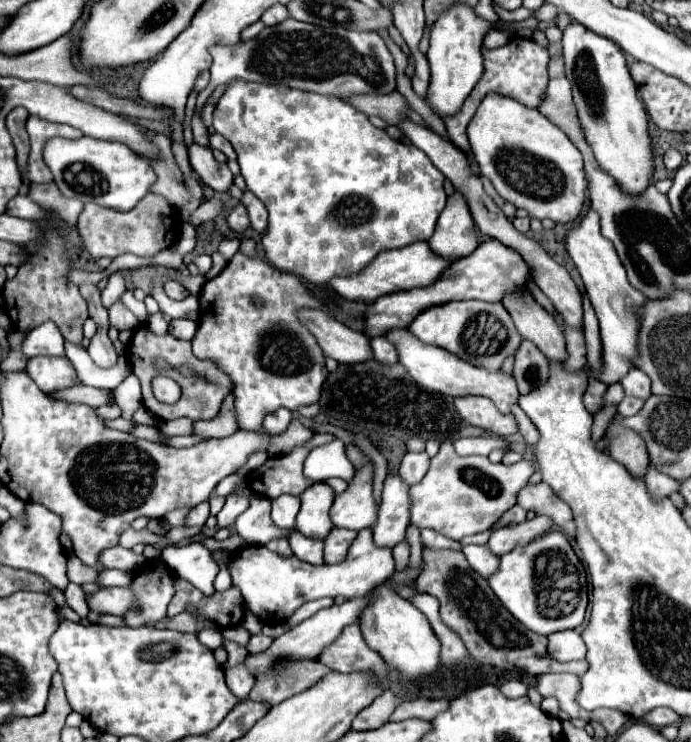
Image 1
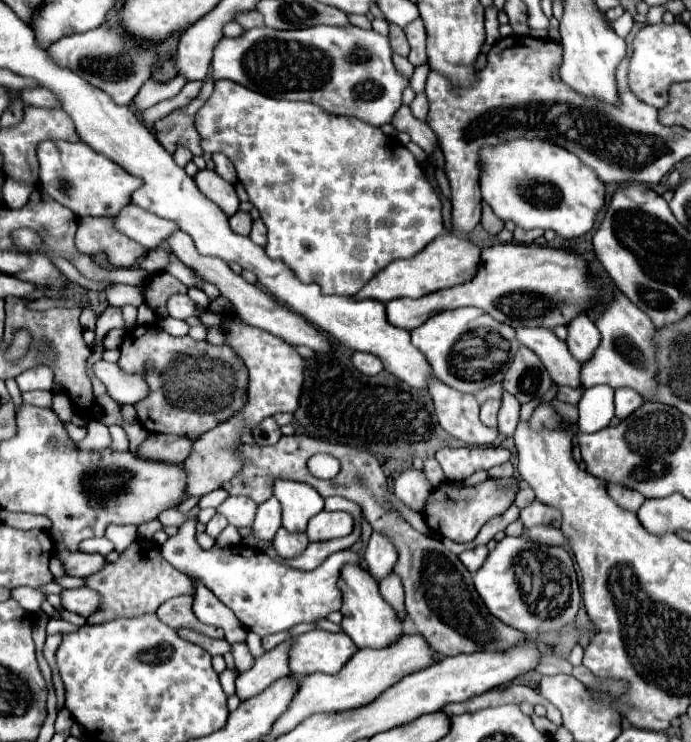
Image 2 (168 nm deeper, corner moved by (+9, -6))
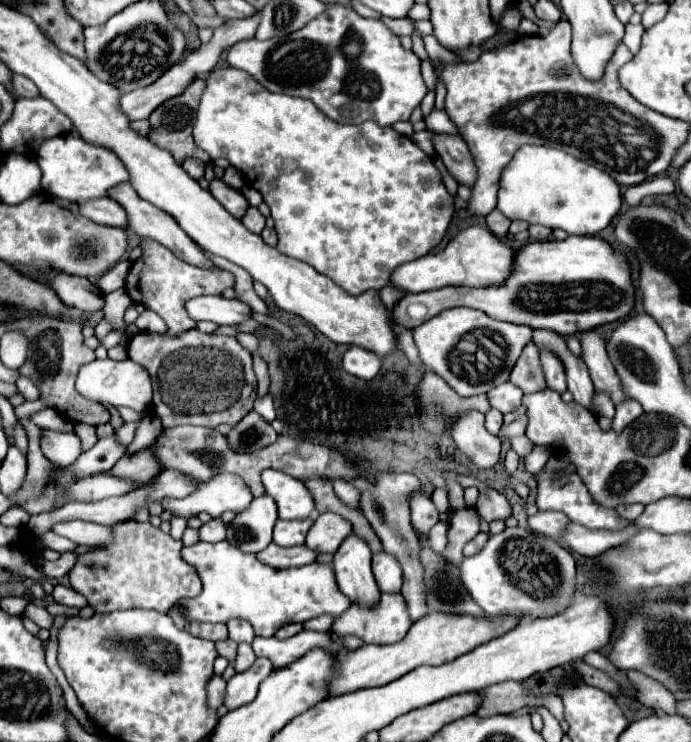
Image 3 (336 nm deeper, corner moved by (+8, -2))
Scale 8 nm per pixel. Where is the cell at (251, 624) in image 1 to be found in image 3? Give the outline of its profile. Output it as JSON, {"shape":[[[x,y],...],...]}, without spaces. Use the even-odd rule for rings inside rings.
{"shape":[[[302,629],[302,633],[278,641],[274,637],[264,639],[264,637],[256,637],[252,641],[252,649],[256,653],[256,657],[266,657],[274,663],[274,667],[286,667],[290,663],[294,663],[296,659],[300,659],[302,655],[306,655],[310,649],[322,649],[326,653],[338,653],[342,649],[342,641],[334,641],[332,635],[320,633],[320,631],[310,631],[310,629]]]}

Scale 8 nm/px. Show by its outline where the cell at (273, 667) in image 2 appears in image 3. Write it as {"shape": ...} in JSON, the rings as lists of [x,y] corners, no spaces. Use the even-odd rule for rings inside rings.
{"shape":[[[256,659],[254,665],[244,671],[244,673],[236,673],[226,687],[226,699],[224,705],[228,709],[236,709],[242,705],[248,705],[256,695],[258,695],[258,687],[260,683],[274,671],[274,665],[270,665],[270,659]]]}

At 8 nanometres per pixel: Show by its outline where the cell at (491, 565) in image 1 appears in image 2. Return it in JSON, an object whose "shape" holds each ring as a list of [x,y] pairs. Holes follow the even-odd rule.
{"shape":[[[479,545],[479,547],[475,547],[475,549],[467,549],[467,551],[463,551],[461,555],[459,555],[459,559],[465,563],[465,567],[473,573],[473,571],[477,571],[477,567],[481,567],[481,563],[485,561],[485,555],[489,553],[489,549],[485,547],[485,545]]]}

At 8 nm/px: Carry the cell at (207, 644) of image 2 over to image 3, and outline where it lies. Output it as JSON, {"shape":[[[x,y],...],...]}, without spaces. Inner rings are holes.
{"shape":[[[224,639],[224,641],[218,641],[216,643],[216,651],[218,651],[218,655],[222,655],[222,657],[226,657],[228,661],[232,661],[234,657],[236,657],[236,643],[234,641],[230,641],[230,639]]]}

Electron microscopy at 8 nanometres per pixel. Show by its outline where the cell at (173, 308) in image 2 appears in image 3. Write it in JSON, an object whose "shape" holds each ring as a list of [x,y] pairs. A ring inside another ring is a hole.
{"shape":[[[216,295],[194,297],[186,301],[186,311],[194,321],[214,321],[218,325],[238,325],[250,319],[250,307],[236,299]]]}

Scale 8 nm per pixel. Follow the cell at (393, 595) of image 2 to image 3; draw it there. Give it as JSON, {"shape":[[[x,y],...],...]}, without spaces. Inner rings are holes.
{"shape":[[[382,593],[376,609],[348,607],[334,619],[330,631],[340,637],[358,635],[364,643],[388,645],[402,639],[410,625],[410,615],[406,615],[406,599],[402,599],[402,593]]]}

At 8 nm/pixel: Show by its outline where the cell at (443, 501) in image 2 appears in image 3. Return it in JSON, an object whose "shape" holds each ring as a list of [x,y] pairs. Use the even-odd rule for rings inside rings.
{"shape":[[[454,509],[452,511],[452,519],[448,525],[448,547],[444,549],[444,557],[450,563],[460,565],[460,561],[464,559],[462,549],[464,545],[474,539],[474,535],[478,535],[480,531],[480,515],[476,509]]]}

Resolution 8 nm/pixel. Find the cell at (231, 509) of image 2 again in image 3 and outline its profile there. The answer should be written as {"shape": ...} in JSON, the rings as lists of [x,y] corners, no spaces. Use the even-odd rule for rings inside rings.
{"shape":[[[232,473],[216,475],[210,481],[200,481],[194,495],[184,499],[164,499],[162,507],[174,511],[178,517],[194,517],[200,511],[220,517],[224,511],[240,513],[252,503],[252,493],[242,481],[242,477]]]}

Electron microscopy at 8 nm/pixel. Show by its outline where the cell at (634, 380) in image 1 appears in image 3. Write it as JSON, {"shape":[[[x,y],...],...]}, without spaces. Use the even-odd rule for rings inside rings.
{"shape":[[[624,399],[616,405],[616,415],[612,419],[612,429],[622,431],[628,423],[632,423],[638,415],[642,415],[642,405],[634,399]]]}

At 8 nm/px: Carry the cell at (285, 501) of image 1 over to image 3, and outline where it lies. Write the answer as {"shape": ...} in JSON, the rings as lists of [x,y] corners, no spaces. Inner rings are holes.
{"shape":[[[270,495],[258,497],[246,511],[238,513],[234,521],[226,525],[226,539],[244,553],[258,553],[272,541],[272,527],[276,519],[278,507],[274,499],[270,499]]]}

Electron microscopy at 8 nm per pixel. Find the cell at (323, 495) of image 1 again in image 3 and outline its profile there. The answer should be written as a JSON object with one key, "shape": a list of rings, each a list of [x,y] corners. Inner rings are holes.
{"shape":[[[266,469],[262,473],[262,483],[266,493],[274,497],[280,519],[306,519],[312,515],[314,497],[310,495],[310,489],[304,481],[274,469]]]}

